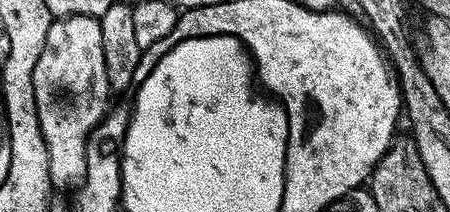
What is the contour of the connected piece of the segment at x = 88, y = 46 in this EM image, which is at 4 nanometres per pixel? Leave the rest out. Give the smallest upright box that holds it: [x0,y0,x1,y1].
[32,16,112,189]

